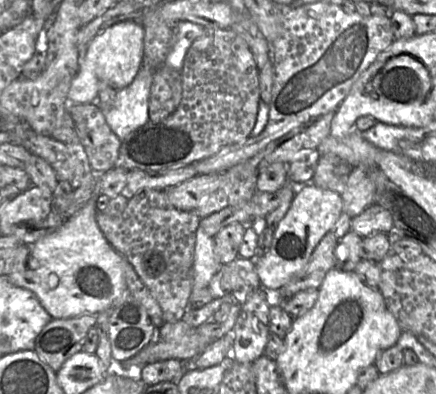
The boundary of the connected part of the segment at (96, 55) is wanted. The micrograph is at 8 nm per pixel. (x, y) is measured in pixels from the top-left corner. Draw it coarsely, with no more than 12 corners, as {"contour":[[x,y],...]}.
{"contour":[[117,22],[87,45],[67,103],[94,103],[99,84],[128,86],[144,30]]}

